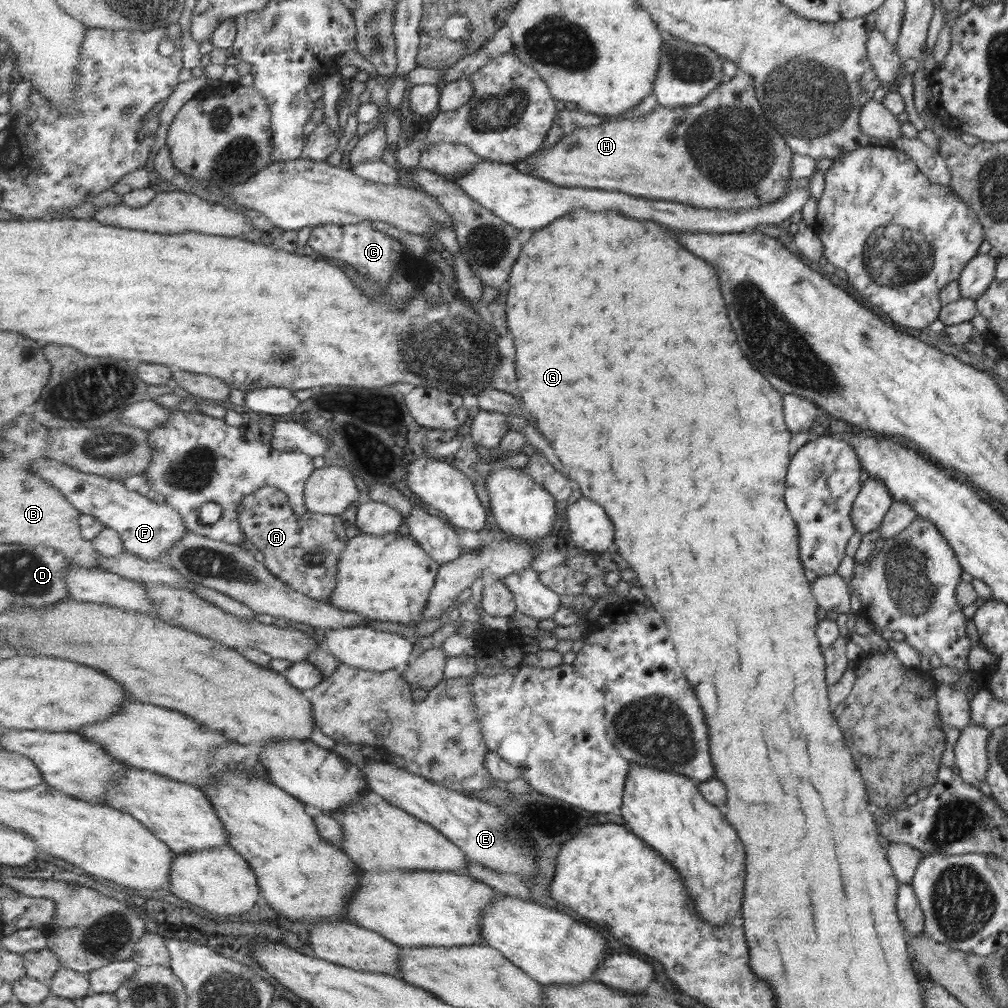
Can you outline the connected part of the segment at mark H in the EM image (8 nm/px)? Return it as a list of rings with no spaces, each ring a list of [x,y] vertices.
[[[736,70],[735,76],[719,84],[702,103],[687,107],[661,104],[642,117],[615,118],[599,126],[577,128],[553,146],[540,148],[517,166],[559,186],[621,190],[649,200],[673,200],[711,210],[753,208],[777,200],[791,185],[791,149],[766,121],[754,92],[754,78]]]

